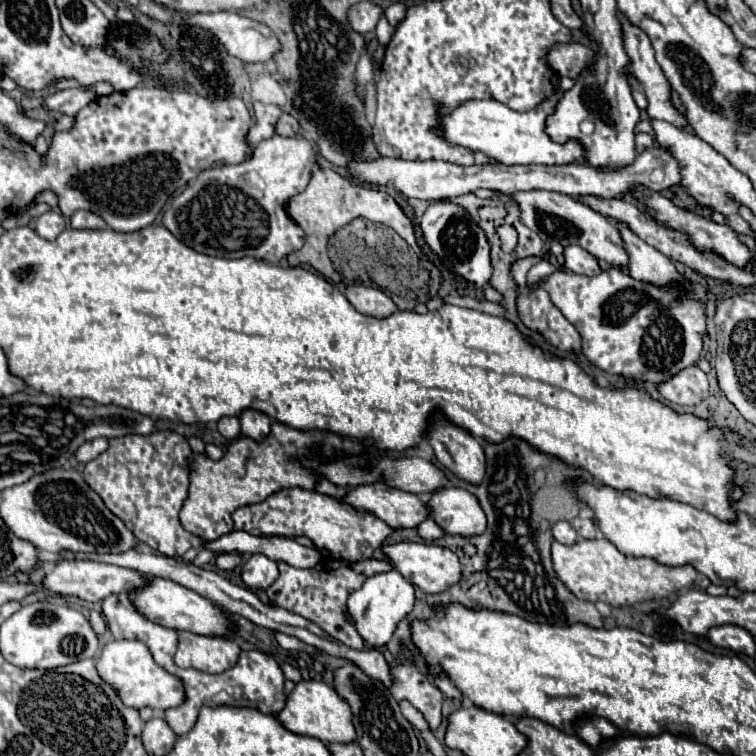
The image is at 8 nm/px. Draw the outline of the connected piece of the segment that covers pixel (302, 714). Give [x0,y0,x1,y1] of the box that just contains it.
[277,681,355,743]

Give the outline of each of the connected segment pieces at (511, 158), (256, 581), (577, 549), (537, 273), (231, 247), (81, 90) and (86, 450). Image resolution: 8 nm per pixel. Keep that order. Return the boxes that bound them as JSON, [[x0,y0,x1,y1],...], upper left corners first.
[[443,77,587,165],[241,555,279,591],[553,539,697,605],[527,263,557,285],[163,135,319,265],[45,87,97,115],[77,437,109,463]]

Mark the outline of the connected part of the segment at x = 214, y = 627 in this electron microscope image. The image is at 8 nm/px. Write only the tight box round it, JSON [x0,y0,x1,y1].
[129,577,231,635]

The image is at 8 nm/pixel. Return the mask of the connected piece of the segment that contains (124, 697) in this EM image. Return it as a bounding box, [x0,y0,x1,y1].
[97,641,183,709]

